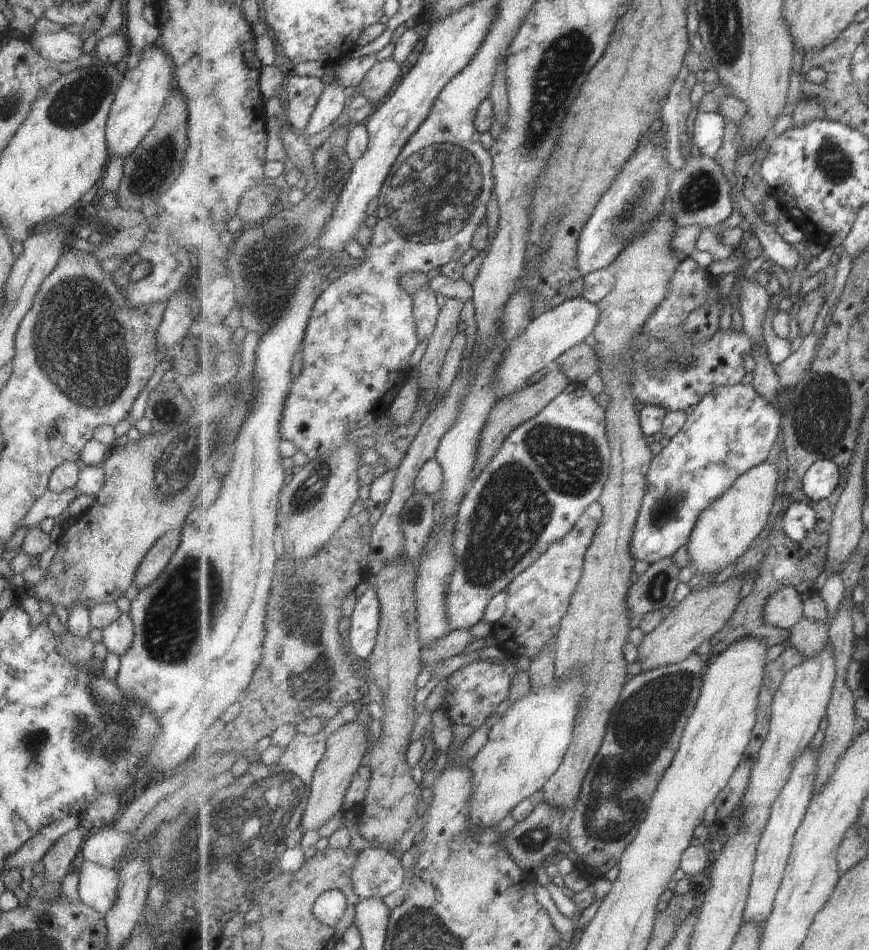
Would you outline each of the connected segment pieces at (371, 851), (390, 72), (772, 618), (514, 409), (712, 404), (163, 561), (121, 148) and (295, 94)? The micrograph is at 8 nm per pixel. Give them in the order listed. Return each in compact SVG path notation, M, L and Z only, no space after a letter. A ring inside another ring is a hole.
M377 847L363 849L356 858L352 881L360 898L383 898L408 883L406 869L397 851Z
M395 59L378 62L363 79L358 94L363 95L371 104L379 102L391 92L399 76L401 76L401 66Z
M783 587L766 602L763 623L775 630L791 630L802 621L804 602L793 587Z
M559 368L547 372L541 380L533 385L523 387L519 392L501 399L491 412L483 437L480 438L479 457L477 457L475 480L489 466L489 463L502 449L507 437L523 423L535 418L552 401L571 384L571 380Z
M752 383L720 386L705 396L688 412L685 428L670 439L669 444L652 460L648 472L647 490L632 536L632 555L650 565L677 554L677 550L688 543L696 528L696 522L700 520L700 514L713 501L723 497L740 476L765 463L771 450L781 438L783 423L782 410L765 400Z
M180 530L165 531L147 549L141 562L134 570L133 584L139 588L147 586L164 569L179 544Z
M155 42L145 47L142 50L137 65L134 68L124 71L124 73L122 74L121 82L118 84L117 90L115 91L113 100L111 101L110 104L110 109L108 110L108 115L106 118L106 125L104 130L104 137L107 143L109 157L112 157L113 155L117 155L123 158L125 155L128 155L137 146L137 143L141 140L141 138L143 138L143 136L145 136L145 133L151 128L151 126L153 126L155 120L157 120L157 115L159 114L160 108L163 106L163 103L165 102L166 96L170 93L172 86L175 85L173 78L173 72L174 72L173 64L171 64L171 60L169 60L169 58L167 58L167 56L163 54L163 50L161 50L161 48L155 48L155 44L159 44L159 42Z
M288 74L286 84L289 98L286 122L301 132L311 121L312 114L326 89L326 84L323 78L298 77L294 74Z

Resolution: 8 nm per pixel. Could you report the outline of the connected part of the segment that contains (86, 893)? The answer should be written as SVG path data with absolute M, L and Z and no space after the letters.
M81 860L76 886L78 900L102 915L114 903L118 872L109 867Z

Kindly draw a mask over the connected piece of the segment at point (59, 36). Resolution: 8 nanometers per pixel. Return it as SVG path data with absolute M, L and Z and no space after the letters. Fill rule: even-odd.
M67 31L41 36L31 34L29 40L43 58L55 62L73 61L82 54L82 38Z

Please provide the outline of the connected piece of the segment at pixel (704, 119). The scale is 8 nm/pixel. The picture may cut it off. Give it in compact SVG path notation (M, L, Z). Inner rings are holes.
M711 108L697 112L693 121L692 139L698 152L715 158L723 146L723 136L727 130L726 118L713 112Z

